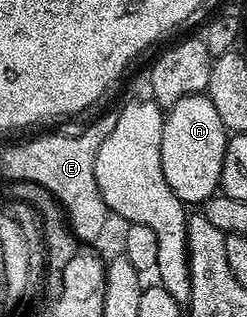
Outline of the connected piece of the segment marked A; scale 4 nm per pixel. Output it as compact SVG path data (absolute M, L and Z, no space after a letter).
M204 93L178 99L164 114L162 127L162 175L170 183L170 191L178 195L185 206L199 206L220 189L222 159L230 134L214 103Z

